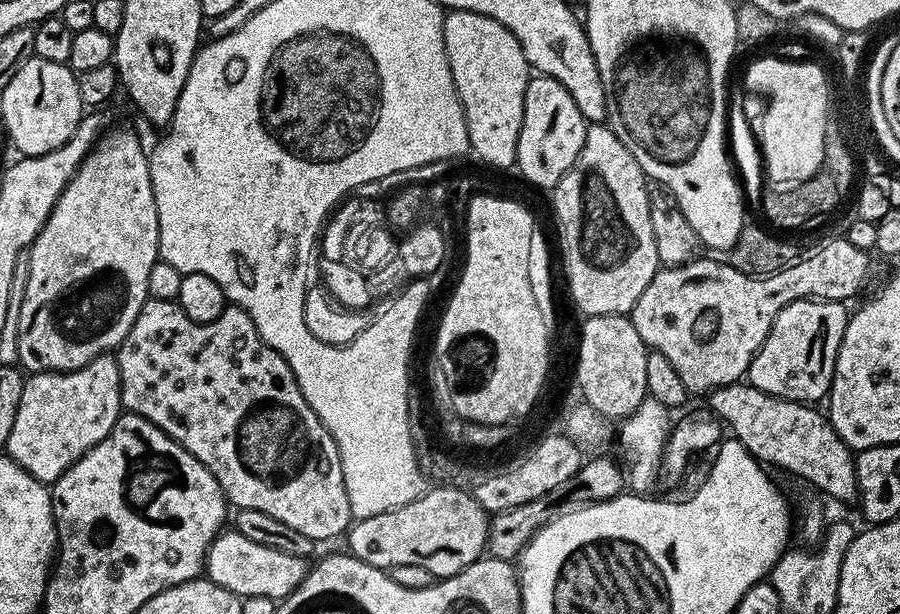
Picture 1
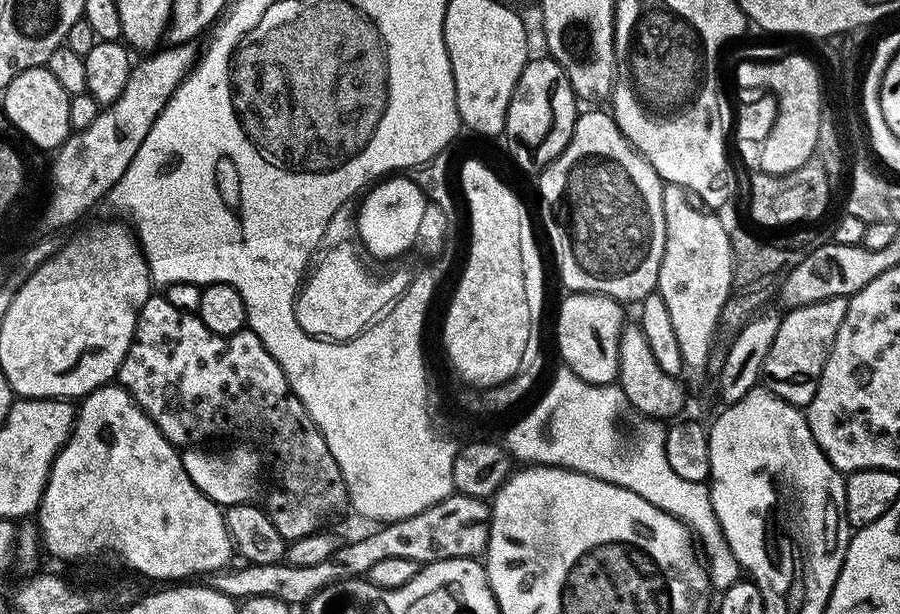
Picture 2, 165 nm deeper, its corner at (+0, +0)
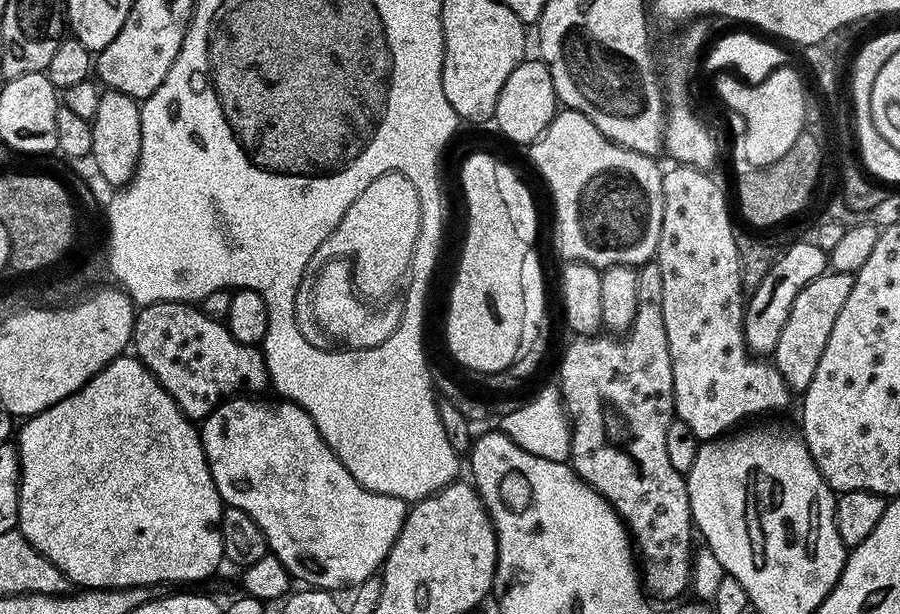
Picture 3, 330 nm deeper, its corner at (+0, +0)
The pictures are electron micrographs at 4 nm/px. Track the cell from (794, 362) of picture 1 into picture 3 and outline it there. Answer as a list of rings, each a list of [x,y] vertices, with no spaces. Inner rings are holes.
[[[828,270],[824,275],[814,278],[795,298],[774,351],[776,369],[793,393],[802,394],[810,386],[814,370],[818,370],[822,350],[826,350],[826,342],[830,342],[830,330],[834,330],[834,322],[842,306],[846,306],[846,298],[850,298],[855,281],[855,275],[851,272]]]

